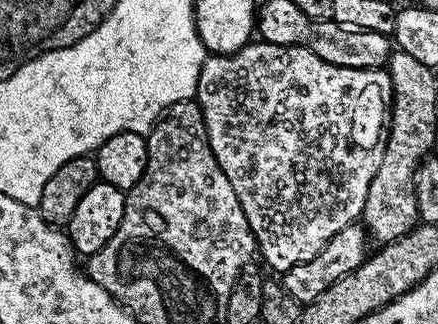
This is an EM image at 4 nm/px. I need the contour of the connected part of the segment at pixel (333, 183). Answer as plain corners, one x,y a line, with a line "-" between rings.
259,40
257,43
245,45
235,53
207,56
204,67
198,76
198,91
196,100
202,108
206,134
210,140
212,151
216,155
216,163
228,175
228,183
232,183
232,191
236,191
236,199
240,199
240,207
244,207
244,215
248,219
248,227
258,240
258,253
263,257
278,275
286,273
296,263
304,263
312,259
346,225
355,224
362,216
362,208
368,195
368,187
372,183
372,175
376,175
376,167
380,167
380,159
384,155
386,134
390,119
390,104
392,103
392,85
390,74
385,68
353,69
340,67
324,62
312,51
300,46
276,46

